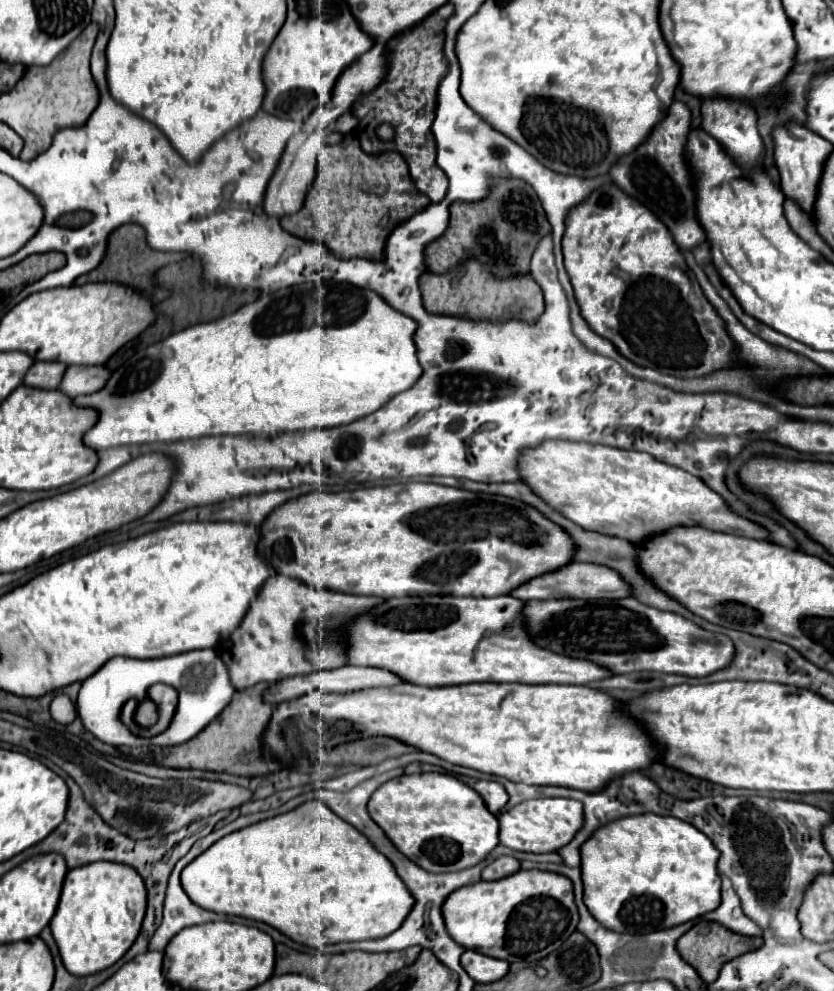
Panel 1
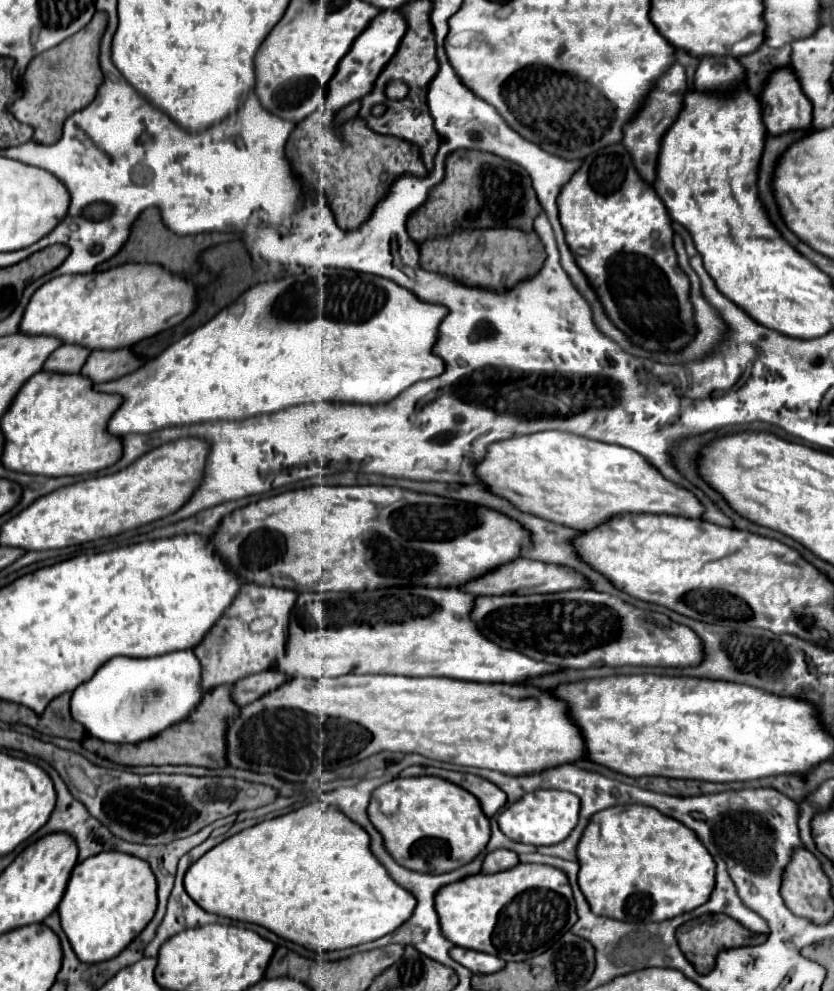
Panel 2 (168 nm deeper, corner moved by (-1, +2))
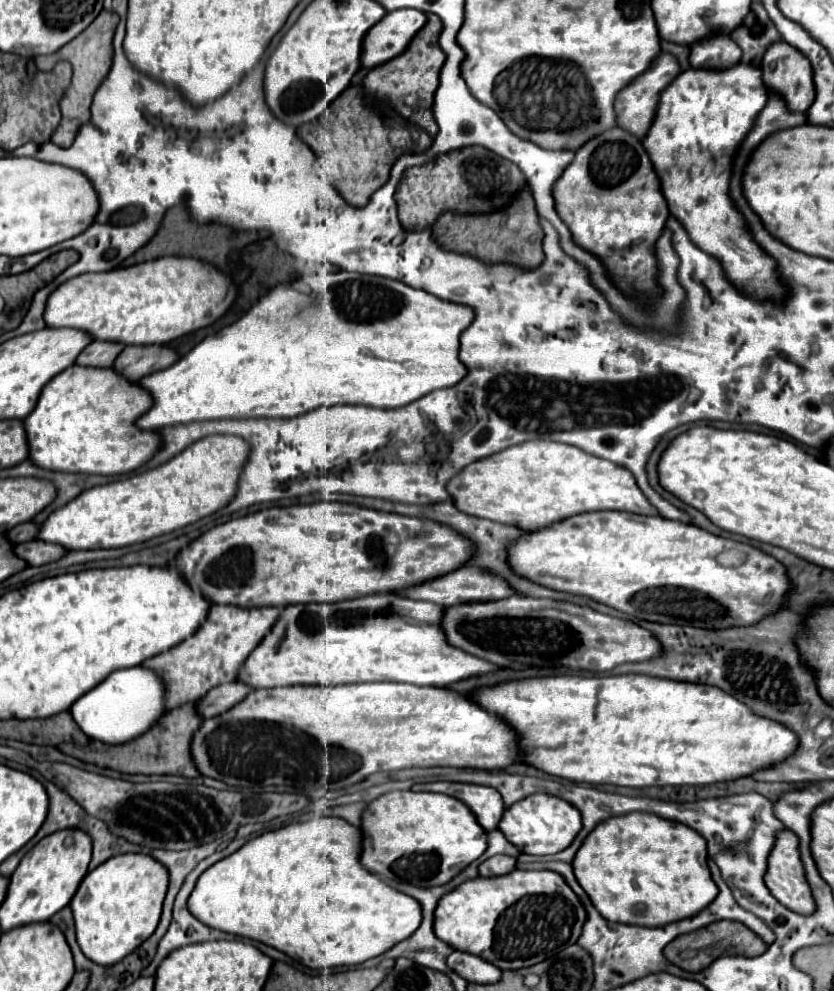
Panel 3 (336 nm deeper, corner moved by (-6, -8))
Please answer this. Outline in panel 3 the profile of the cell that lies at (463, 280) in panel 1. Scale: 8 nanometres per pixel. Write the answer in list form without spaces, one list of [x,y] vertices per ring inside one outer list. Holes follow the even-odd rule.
[[[530,192],[522,194],[516,200],[516,204],[512,204],[502,214],[494,214],[494,216],[442,214],[438,222],[432,226],[432,238],[444,250],[478,258],[484,264],[514,264],[518,268],[532,270],[538,268],[544,260],[544,252],[542,252],[544,232],[538,224],[538,214]]]

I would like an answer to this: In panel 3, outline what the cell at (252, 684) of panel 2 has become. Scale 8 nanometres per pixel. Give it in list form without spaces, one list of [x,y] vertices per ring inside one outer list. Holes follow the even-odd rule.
[[[230,682],[216,686],[210,690],[202,700],[198,700],[198,710],[202,718],[214,718],[218,714],[224,714],[226,710],[234,708],[238,702],[242,702],[254,688],[250,688],[244,682]]]

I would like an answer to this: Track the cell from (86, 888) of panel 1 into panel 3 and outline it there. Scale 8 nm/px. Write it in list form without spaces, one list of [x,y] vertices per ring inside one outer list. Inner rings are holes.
[[[120,854],[88,872],[70,902],[84,956],[100,966],[114,966],[126,958],[156,930],[166,890],[168,870],[146,854]]]

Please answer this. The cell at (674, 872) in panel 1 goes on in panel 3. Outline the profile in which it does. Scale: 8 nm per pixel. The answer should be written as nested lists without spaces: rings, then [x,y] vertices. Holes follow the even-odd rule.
[[[650,812],[602,820],[580,846],[574,874],[602,918],[636,926],[666,926],[702,912],[718,894],[706,862],[706,840],[692,828]]]

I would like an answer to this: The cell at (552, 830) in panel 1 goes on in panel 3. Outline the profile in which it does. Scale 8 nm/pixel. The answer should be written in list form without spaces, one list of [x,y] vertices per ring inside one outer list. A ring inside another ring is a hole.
[[[532,794],[516,802],[514,806],[506,808],[498,828],[508,838],[508,842],[512,842],[520,852],[544,856],[544,854],[562,852],[566,846],[570,846],[578,830],[582,828],[582,820],[578,810],[574,810],[570,802],[552,794]]]

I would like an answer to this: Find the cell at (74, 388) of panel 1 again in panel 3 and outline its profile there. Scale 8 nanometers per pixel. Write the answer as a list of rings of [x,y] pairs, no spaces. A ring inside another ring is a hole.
[[[126,346],[112,368],[130,382],[138,382],[148,374],[172,366],[176,360],[176,352],[166,346]]]

